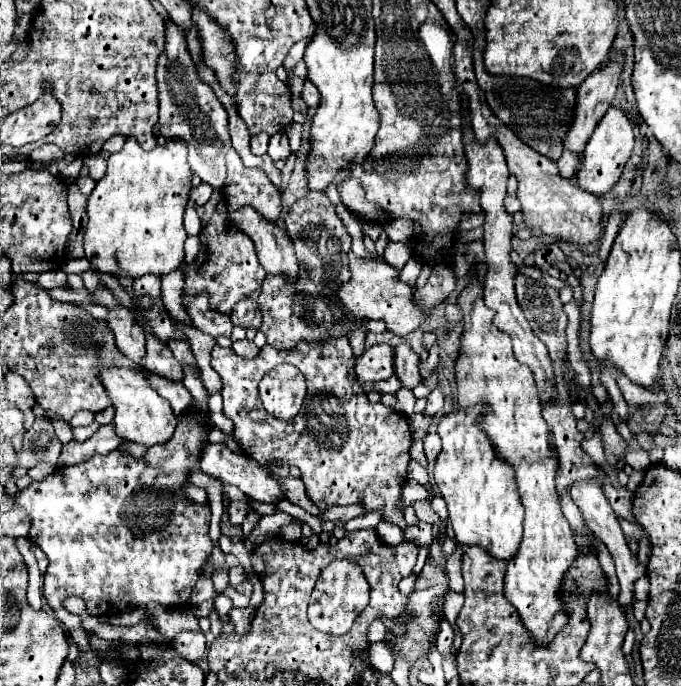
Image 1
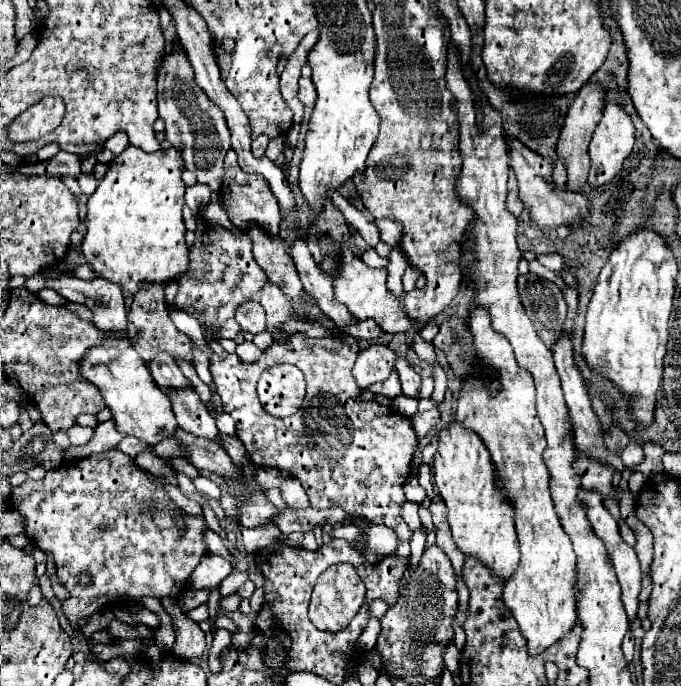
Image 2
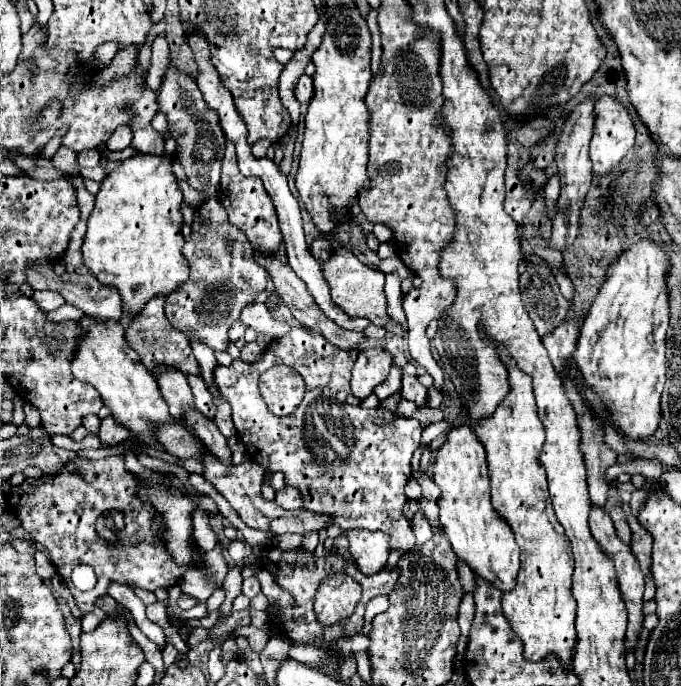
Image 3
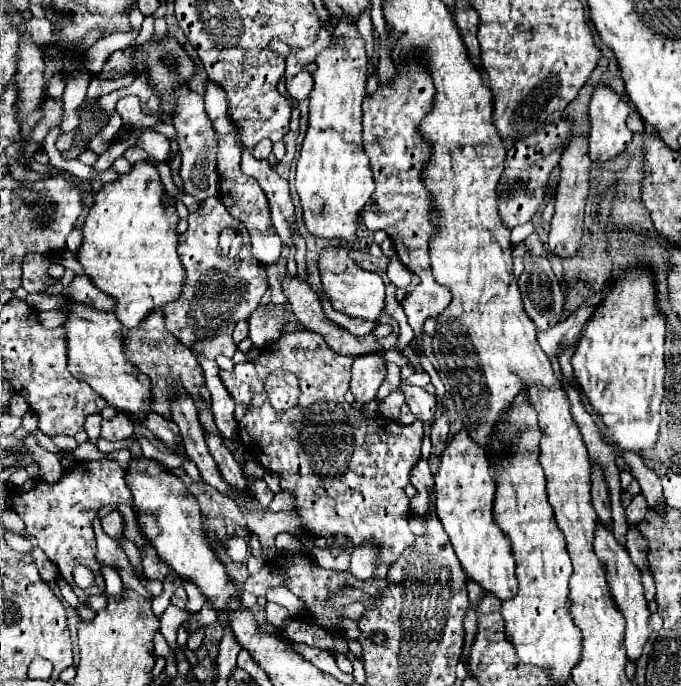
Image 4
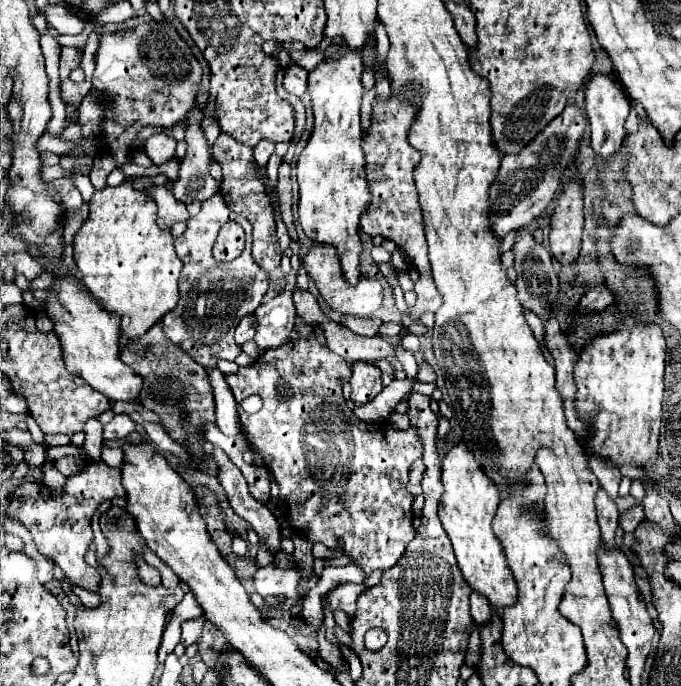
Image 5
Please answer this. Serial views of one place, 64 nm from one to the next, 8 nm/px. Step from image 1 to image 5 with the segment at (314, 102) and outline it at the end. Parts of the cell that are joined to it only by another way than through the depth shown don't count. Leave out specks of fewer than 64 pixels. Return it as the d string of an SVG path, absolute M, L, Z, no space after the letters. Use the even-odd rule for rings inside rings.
M288 64L284 66L284 88L294 94L294 96L302 96L308 88L308 72L304 68L300 68L298 64Z

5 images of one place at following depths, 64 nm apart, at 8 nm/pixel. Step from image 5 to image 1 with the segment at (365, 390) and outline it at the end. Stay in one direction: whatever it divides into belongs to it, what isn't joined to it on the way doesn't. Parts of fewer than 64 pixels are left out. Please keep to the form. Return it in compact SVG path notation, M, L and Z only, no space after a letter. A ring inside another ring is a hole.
M374 344L364 354L360 360L356 360L356 378L360 382L378 382L378 380L388 380L394 374L394 348L388 344Z

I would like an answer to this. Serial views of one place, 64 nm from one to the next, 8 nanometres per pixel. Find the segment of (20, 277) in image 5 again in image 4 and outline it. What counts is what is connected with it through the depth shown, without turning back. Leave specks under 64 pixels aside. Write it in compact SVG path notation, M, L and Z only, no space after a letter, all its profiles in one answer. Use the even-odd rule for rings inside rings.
M28 254L22 260L22 288L26 292L42 292L52 282L48 278L50 266L55 262L53 255Z

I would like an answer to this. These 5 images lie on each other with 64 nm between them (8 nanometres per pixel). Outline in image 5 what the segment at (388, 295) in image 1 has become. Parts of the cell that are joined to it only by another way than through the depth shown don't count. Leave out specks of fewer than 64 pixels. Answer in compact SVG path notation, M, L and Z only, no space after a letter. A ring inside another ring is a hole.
M310 246L308 254L302 256L302 264L306 268L306 274L312 276L320 298L338 312L344 314L352 314L358 318L370 318L374 314L374 310L380 306L382 302L382 284L374 278L360 278L358 286L350 288L346 284L346 280L342 280L342 270L338 268L338 256L334 256L334 248L326 248L326 246Z

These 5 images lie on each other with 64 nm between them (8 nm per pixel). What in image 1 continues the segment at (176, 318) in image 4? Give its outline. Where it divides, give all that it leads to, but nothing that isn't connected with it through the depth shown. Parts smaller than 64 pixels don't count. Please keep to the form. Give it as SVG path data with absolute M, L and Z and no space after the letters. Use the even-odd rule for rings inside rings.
M220 212L212 214L212 220L208 222L206 228L200 230L198 236L200 236L200 250L198 250L196 258L184 268L184 294L196 296L198 292L206 292L208 298L210 298L210 308L214 312L230 314L236 302L240 302L242 298L246 298L252 292L256 292L262 286L262 282L264 282L266 272L258 264L258 258L256 258L256 252L254 252L254 242L242 230L238 230L236 226L222 224L222 214Z

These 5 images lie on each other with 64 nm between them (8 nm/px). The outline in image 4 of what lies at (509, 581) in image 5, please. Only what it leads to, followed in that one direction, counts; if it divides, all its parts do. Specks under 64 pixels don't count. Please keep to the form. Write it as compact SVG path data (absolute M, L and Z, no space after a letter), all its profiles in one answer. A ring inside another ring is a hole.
M460 432L452 444L442 452L440 456L440 466L438 466L438 474L436 474L436 510L438 510L438 518L446 530L446 534L450 536L450 542L454 546L454 552L464 568L464 572L468 574L468 578L472 582L476 582L482 590L494 594L498 600L506 600L512 598L514 592L518 592L518 582L514 576L514 556L510 552L510 542L506 540L506 536L502 536L502 532L498 532L498 524L494 524L492 518L492 502L494 502L494 494L496 494L496 482L492 476L492 468L486 460L486 452L482 448L478 448L468 436L466 432Z

